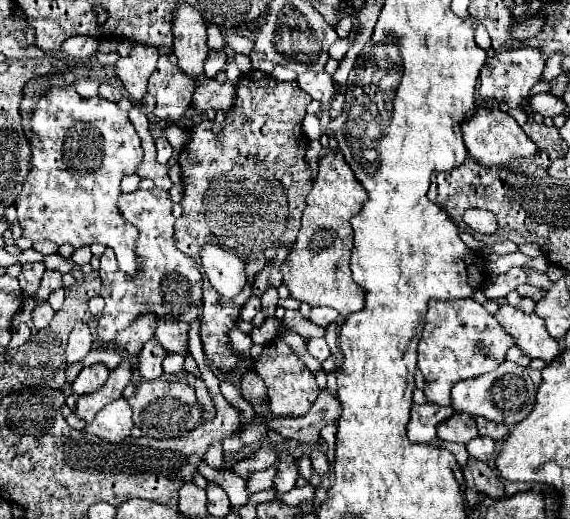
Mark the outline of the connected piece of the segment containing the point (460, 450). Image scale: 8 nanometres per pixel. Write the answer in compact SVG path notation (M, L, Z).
M435 439L433 443L435 443L437 447L443 447L443 449L453 451L453 453L455 453L455 457L457 457L457 463L459 463L459 465L465 465L465 459L469 457L469 453L467 453L465 445L457 445L457 443L443 443L443 441L439 441L439 439Z

